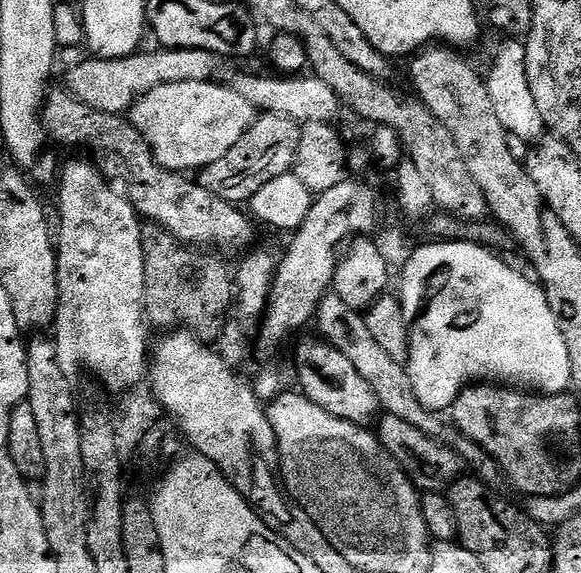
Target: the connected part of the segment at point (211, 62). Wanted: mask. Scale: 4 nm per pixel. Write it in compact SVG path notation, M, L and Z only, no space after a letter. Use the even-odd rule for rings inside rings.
M162 48L157 50L158 52L146 51L139 51L133 56L121 56L118 60L82 60L67 74L65 87L80 102L92 106L95 114L107 112L121 116L129 113L139 96L156 90L161 84L213 81L214 71L220 64L219 57L202 48Z

